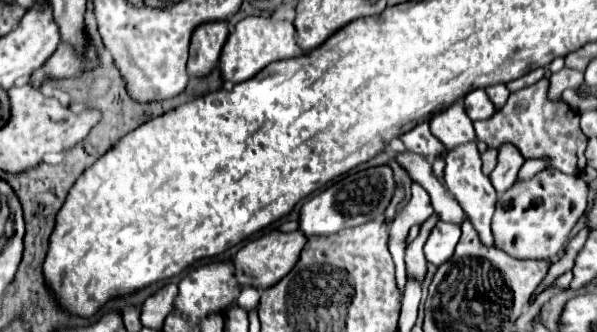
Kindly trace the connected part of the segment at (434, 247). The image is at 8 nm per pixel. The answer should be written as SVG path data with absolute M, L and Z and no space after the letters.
M436 222L424 244L424 256L430 264L442 266L454 254L454 246L460 240L460 226L448 222Z

